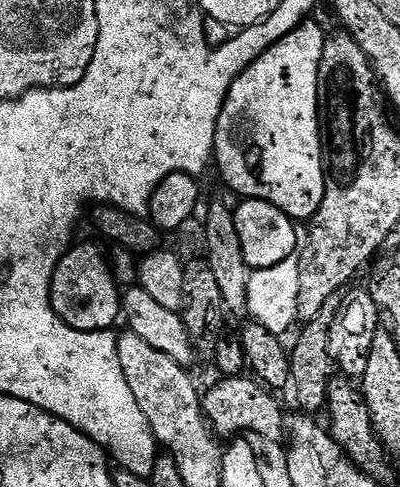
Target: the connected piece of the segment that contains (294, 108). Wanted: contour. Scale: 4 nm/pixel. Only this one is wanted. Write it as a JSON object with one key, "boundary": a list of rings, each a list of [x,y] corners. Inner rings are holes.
{"boundary":[[[305,21],[299,23],[290,33],[286,33],[286,37],[282,37],[282,41],[278,41],[274,45],[270,45],[270,49],[266,49],[266,53],[262,53],[262,57],[258,57],[247,69],[236,77],[236,80],[230,85],[226,101],[222,105],[222,113],[218,117],[218,125],[216,126],[216,149],[214,152],[215,166],[220,166],[220,175],[224,178],[224,183],[232,191],[237,191],[240,197],[244,199],[261,199],[270,205],[274,205],[278,209],[282,209],[282,213],[286,213],[294,221],[311,220],[313,215],[318,213],[318,209],[322,205],[322,197],[324,196],[324,158],[322,157],[322,149],[320,148],[320,98],[318,97],[318,69],[322,61],[322,49],[326,38],[326,31],[323,31],[318,24],[313,21]]]}

